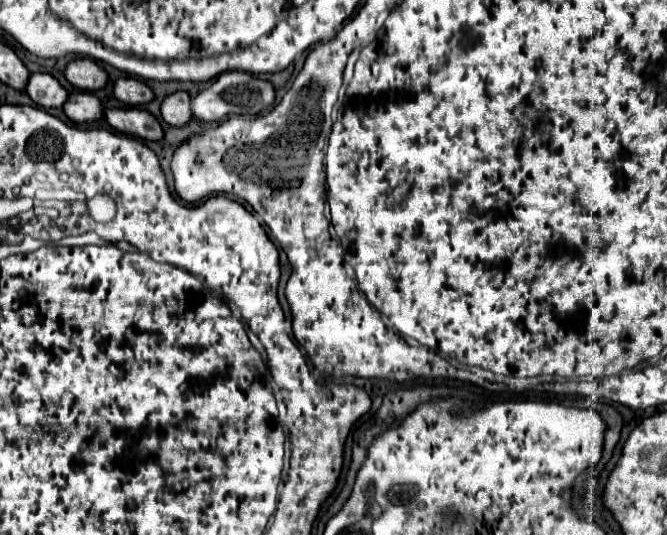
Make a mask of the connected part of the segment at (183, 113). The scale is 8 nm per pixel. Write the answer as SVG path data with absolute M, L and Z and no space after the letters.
M182 90L168 94L160 104L160 114L162 120L168 122L170 126L184 126L192 118L190 96Z

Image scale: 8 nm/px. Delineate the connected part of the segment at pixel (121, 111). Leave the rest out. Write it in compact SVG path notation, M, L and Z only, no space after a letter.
M108 108L104 110L106 122L122 134L142 140L160 140L162 128L158 120L140 108Z

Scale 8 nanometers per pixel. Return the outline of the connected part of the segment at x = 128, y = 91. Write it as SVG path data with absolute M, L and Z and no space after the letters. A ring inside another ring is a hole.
M124 76L114 80L112 92L114 92L114 98L124 102L126 106L140 106L154 98L152 90L144 82L136 80L136 78L124 78Z

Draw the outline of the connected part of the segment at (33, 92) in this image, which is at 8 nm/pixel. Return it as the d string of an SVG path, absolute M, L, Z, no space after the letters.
M46 72L30 74L26 94L44 108L62 108L68 98L68 92L58 84L58 80Z

